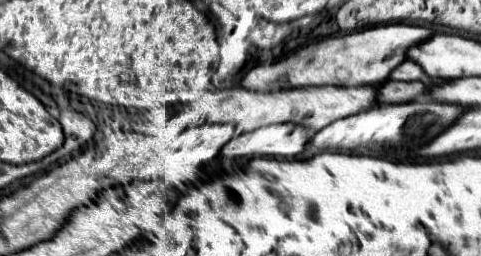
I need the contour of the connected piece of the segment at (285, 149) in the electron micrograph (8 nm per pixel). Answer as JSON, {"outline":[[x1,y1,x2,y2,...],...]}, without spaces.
{"outline":[[295,124,265,126,229,140,221,148,221,158,241,158,241,156,281,156,293,158,309,142,309,132]]}

